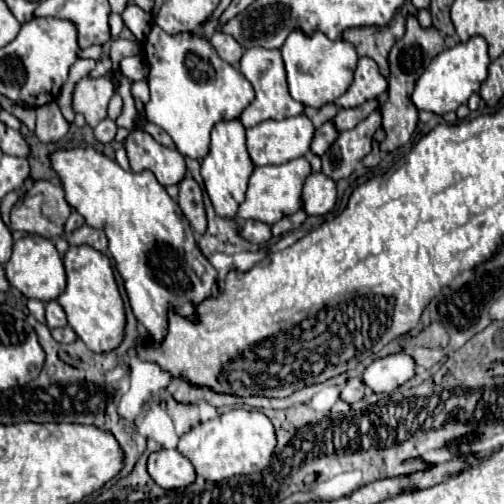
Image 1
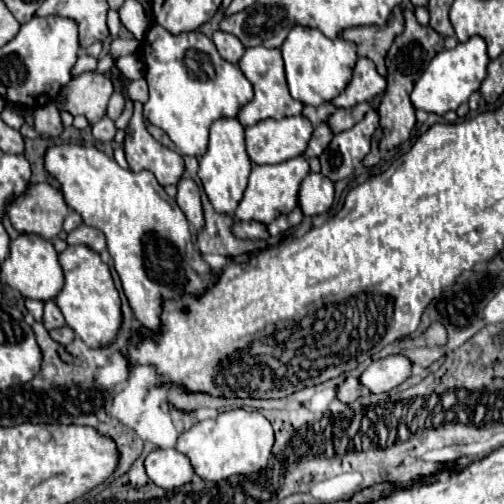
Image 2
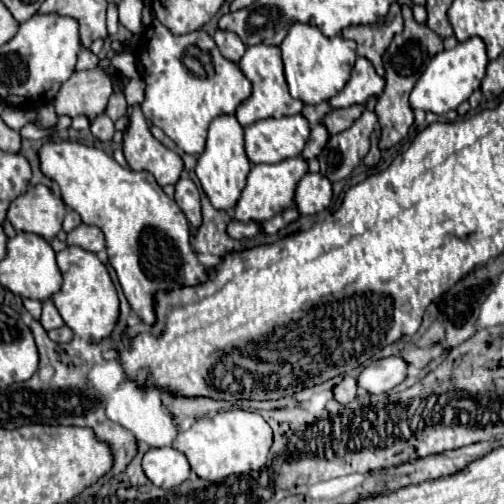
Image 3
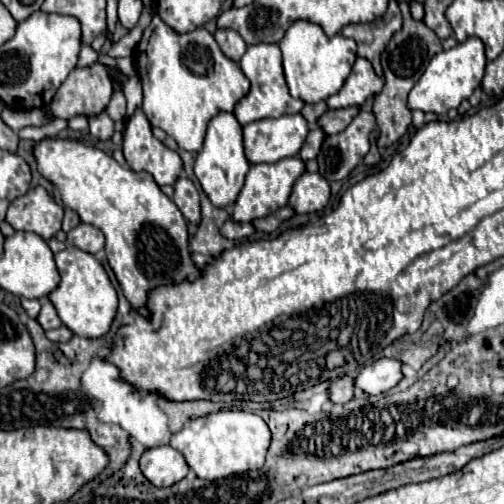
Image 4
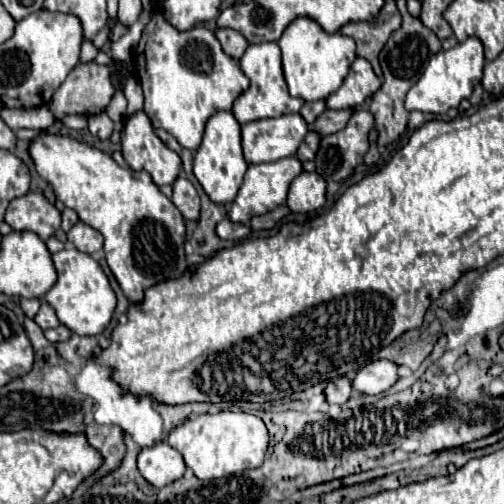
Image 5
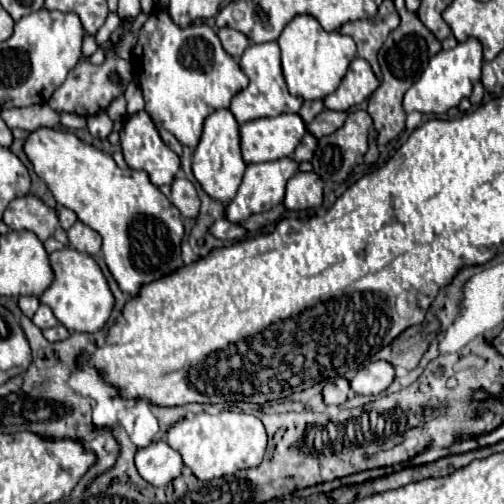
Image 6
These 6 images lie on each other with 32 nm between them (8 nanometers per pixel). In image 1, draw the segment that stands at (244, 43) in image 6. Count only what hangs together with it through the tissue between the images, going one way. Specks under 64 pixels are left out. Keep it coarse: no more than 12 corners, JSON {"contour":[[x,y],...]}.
{"contour":[[214,32],[210,44],[224,62],[238,68],[244,54],[232,36]]}

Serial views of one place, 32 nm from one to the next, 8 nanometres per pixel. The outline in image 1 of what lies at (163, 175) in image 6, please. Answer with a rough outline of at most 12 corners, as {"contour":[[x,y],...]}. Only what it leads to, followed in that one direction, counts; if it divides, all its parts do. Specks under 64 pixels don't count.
{"contour":[[142,128],[126,138],[134,172],[150,170],[162,186],[186,174],[184,156]]}

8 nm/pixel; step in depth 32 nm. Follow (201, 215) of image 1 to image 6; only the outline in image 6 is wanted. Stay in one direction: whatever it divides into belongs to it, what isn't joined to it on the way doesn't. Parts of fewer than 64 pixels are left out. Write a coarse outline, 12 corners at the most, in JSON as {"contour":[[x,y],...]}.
{"contour":[[186,178],[172,182],[170,202],[184,218],[196,218],[200,198]]}

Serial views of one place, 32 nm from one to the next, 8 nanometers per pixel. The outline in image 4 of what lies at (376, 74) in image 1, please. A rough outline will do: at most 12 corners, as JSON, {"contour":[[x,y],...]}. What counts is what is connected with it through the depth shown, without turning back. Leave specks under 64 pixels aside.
{"contour":[[358,58],[342,90],[326,102],[330,108],[360,106],[376,96],[384,80],[372,64]]}

